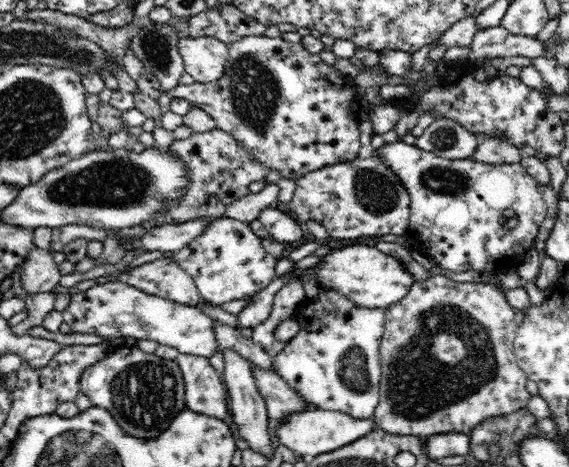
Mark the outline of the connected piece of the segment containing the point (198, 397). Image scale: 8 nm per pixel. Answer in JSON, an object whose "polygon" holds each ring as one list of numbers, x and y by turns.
{"polygon":[[179,353,175,360,184,378,186,407,196,413,230,423,232,431,235,432,230,420,227,388,218,378,209,359]]}

